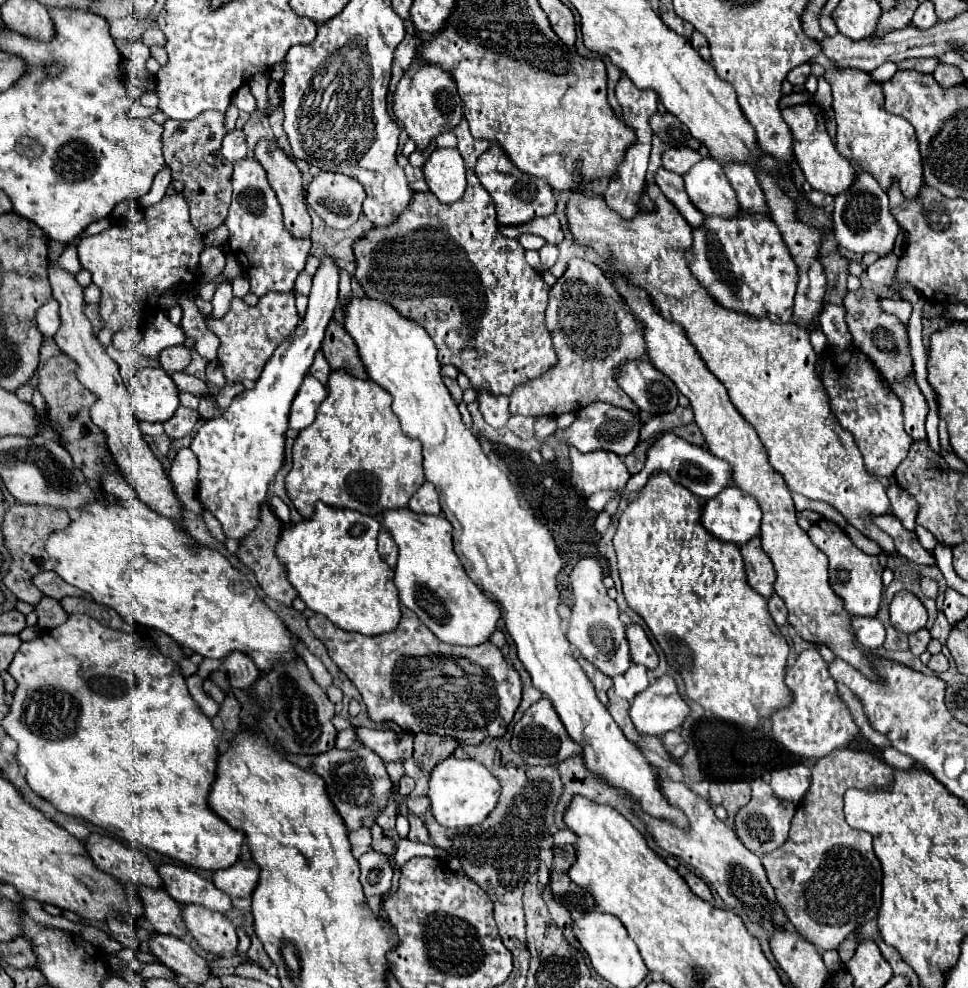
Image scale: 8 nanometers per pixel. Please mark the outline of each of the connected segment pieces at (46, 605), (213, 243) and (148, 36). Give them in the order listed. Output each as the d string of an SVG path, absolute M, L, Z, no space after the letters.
M43 597L37 607L35 607L35 615L37 615L37 625L41 629L53 629L57 625L61 625L69 615L61 609L59 601L53 601L51 597Z
M219 225L217 229L209 231L203 235L203 241L207 247L221 247L227 243L227 237L229 237L229 231L225 229L225 225Z
M151 21L151 25L145 29L145 33L143 33L143 37L141 37L141 43L145 43L147 47L151 47L151 45L159 45L159 47L165 47L165 35L163 35L163 31L157 27L157 23L155 21Z

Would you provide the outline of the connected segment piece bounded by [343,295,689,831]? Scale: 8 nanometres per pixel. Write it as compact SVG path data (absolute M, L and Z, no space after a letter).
M349 297L343 305L343 327L353 337L355 345L359 347L359 357L365 365L365 371L369 379L373 379L377 385L381 385L385 391L393 397L393 413L401 421L401 429L407 437L419 439L423 445L423 469L429 483L435 485L441 501L443 515L453 525L453 543L455 553L459 555L467 575L473 579L473 583L499 605L501 619L505 621L505 629L515 641L517 655L521 663L525 665L527 673L531 675L533 685L553 703L553 709L557 711L561 723L565 725L569 737L581 745L581 757L585 767L603 779L609 787L621 791L623 795L631 797L635 803L641 805L641 809L655 817L665 819L671 825L679 829L689 829L689 821L685 813L671 805L667 797L661 793L661 779L657 777L657 769L645 759L641 749L629 741L623 731L617 727L613 717L609 715L607 707L597 699L595 689L589 681L589 677L583 673L581 665L571 653L571 645L561 631L561 619L557 615L559 605L559 591L557 591L557 573L561 571L561 555L555 547L555 541L547 529L544 521L537 519L530 507L522 507L519 498L519 490L512 483L509 473L500 469L498 465L491 463L489 457L483 453L477 437L467 429L461 421L461 413L457 409L457 403L451 399L447 387L441 379L441 365L437 361L437 349L433 345L433 339L425 333L425 329L409 319L401 317L401 313L385 303L371 297Z

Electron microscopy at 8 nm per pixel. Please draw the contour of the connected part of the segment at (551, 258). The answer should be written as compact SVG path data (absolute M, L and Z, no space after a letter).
M543 245L541 249L539 249L539 257L541 257L541 263L543 265L547 265L547 267L553 267L555 265L555 261L557 261L557 247L555 245Z

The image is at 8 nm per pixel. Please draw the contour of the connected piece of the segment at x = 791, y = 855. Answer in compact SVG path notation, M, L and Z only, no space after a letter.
M837 749L837 753L823 757L813 765L811 787L803 797L803 801L797 805L797 813L791 821L789 841L781 849L763 855L763 867L767 871L769 883L775 889L777 901L787 911L787 917L795 925L799 935L819 949L837 949L839 943L849 933L853 933L857 927L865 925L877 915L877 909L881 905L881 865L873 853L871 835L847 825L843 813L843 795L851 787L857 785L881 787L889 785L891 779L893 779L891 765L865 751Z

